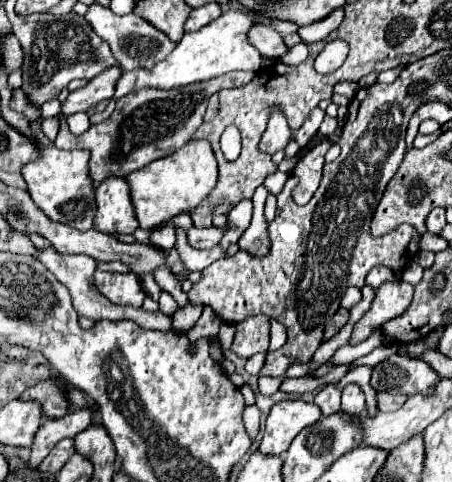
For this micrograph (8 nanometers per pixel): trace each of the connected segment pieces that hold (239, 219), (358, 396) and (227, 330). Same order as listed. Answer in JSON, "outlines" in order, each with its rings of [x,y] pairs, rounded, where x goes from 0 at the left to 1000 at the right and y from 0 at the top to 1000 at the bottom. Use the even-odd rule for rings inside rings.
{"outlines":[[[[551,413],[524,421],[507,446],[502,446],[502,479],[493,490],[487,508],[502,521],[502,517],[518,504],[524,504],[535,483],[551,471],[560,450],[560,421]]],[[[772,795],[759,807],[759,832],[754,832],[754,853],[763,861],[812,861],[812,840],[808,840],[808,820],[794,799]]],[[[489,670],[489,687],[485,687],[485,703],[493,716],[493,728],[502,728],[515,712],[515,691],[520,691],[520,674],[511,670]]]]}

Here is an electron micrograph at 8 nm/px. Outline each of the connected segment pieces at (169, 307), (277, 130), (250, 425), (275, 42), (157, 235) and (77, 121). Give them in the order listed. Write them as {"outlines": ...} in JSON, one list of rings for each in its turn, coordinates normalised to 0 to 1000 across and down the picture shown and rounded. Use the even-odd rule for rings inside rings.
{"outlines":[[[[361,604],[356,616],[352,616],[352,637],[356,637],[356,645],[361,645],[365,654],[383,654],[383,649],[396,641],[392,624],[387,624],[378,612],[369,612],[365,604]]],[[[600,222],[600,247],[573,293],[573,313],[604,322],[604,317],[631,309],[644,284],[648,284],[648,276],[644,276],[626,234],[617,230],[617,222]]],[[[566,840],[542,844],[538,876],[553,909],[564,911],[575,892],[575,853]]],[[[564,52],[555,56],[551,64],[551,81],[555,81],[555,93],[582,114],[582,118],[626,118],[635,110],[635,98],[622,81],[622,73],[595,56],[595,52]]],[[[367,465],[343,475],[338,488],[334,488],[334,502],[347,515],[358,519],[374,519],[385,512],[389,500],[387,475],[381,467]]],[[[153,243],[148,263],[157,276],[188,276],[197,268],[197,243]]]]}

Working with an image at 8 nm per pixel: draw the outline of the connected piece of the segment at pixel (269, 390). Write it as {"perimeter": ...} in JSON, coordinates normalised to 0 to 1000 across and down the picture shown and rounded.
{"perimeter":[[[573,782],[573,811],[582,820],[604,820],[617,811],[617,799],[622,799],[626,786],[608,786],[608,782]]]}

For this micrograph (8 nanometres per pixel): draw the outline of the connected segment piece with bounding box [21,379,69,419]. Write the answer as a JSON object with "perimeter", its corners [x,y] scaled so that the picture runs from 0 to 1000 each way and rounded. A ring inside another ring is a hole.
{"perimeter":[[[104,786],[77,803],[64,803],[46,820],[51,832],[82,832],[91,840],[91,853],[108,869],[131,869],[148,861],[148,824],[135,807],[135,799],[122,786]]]}

